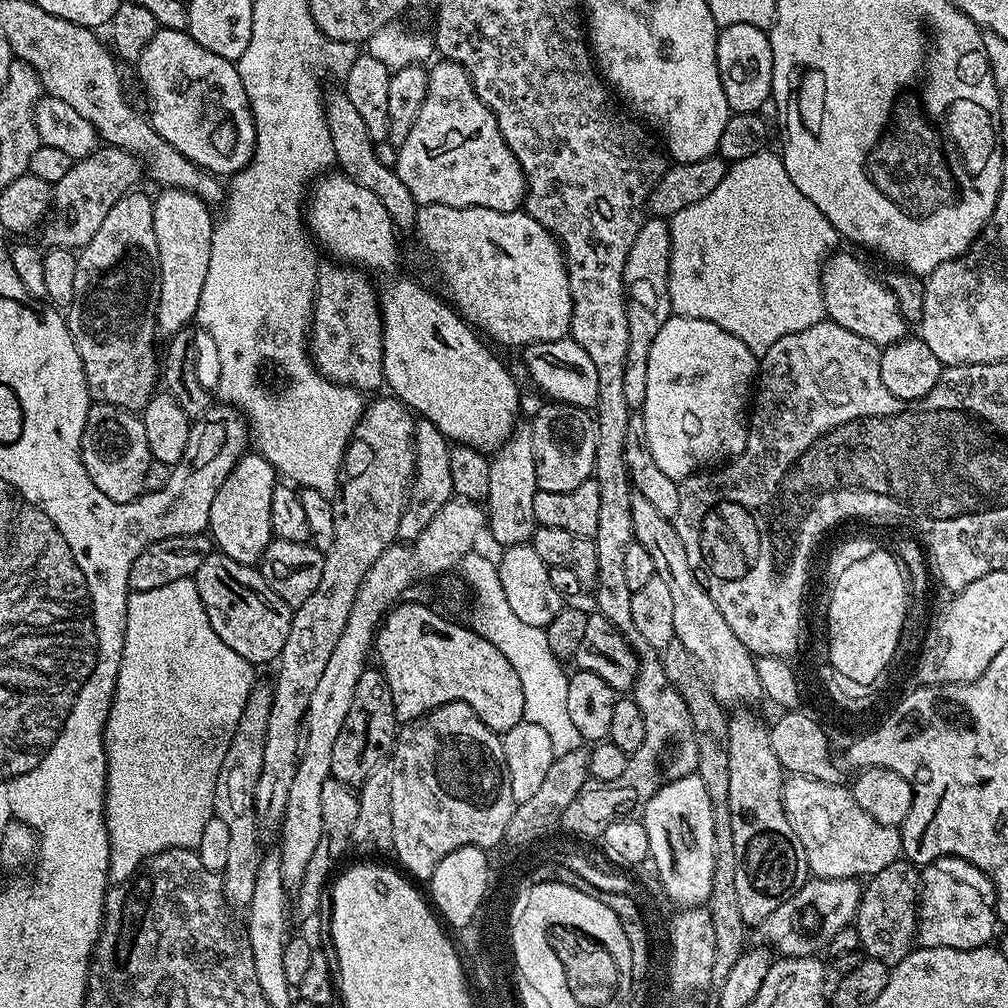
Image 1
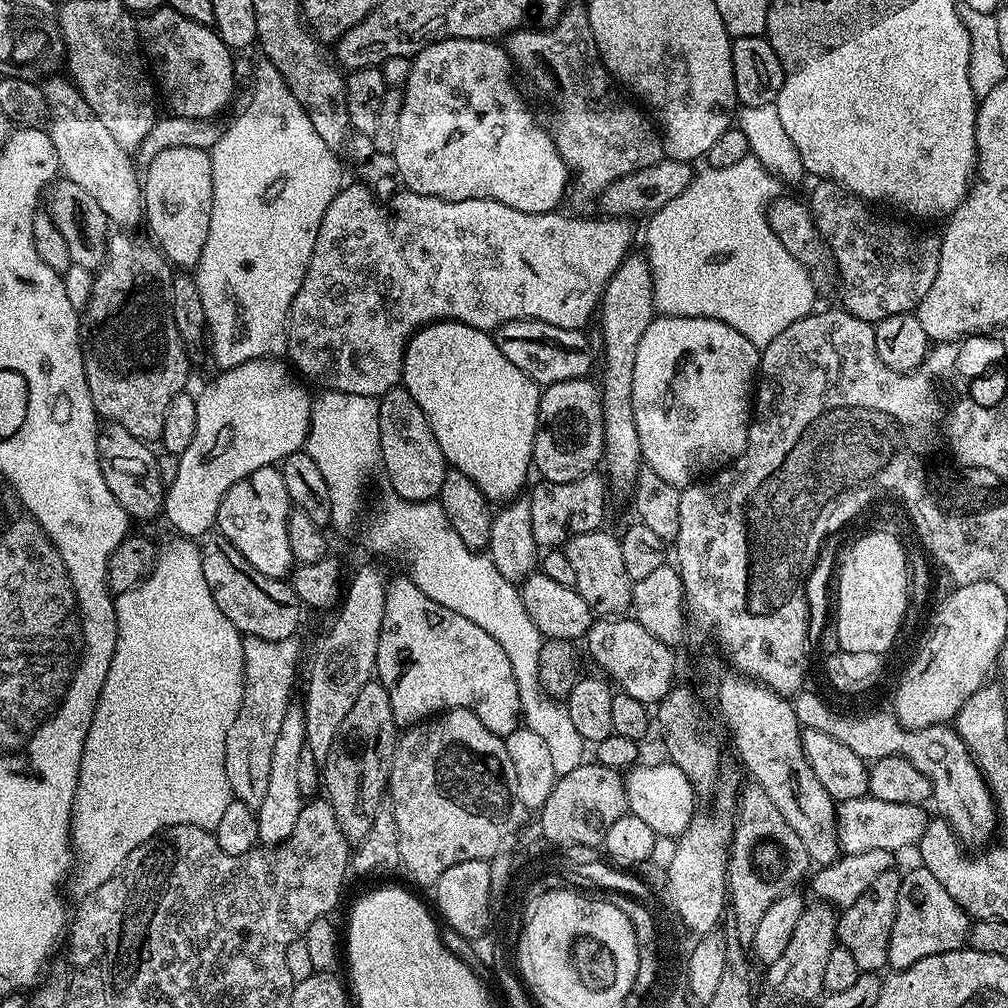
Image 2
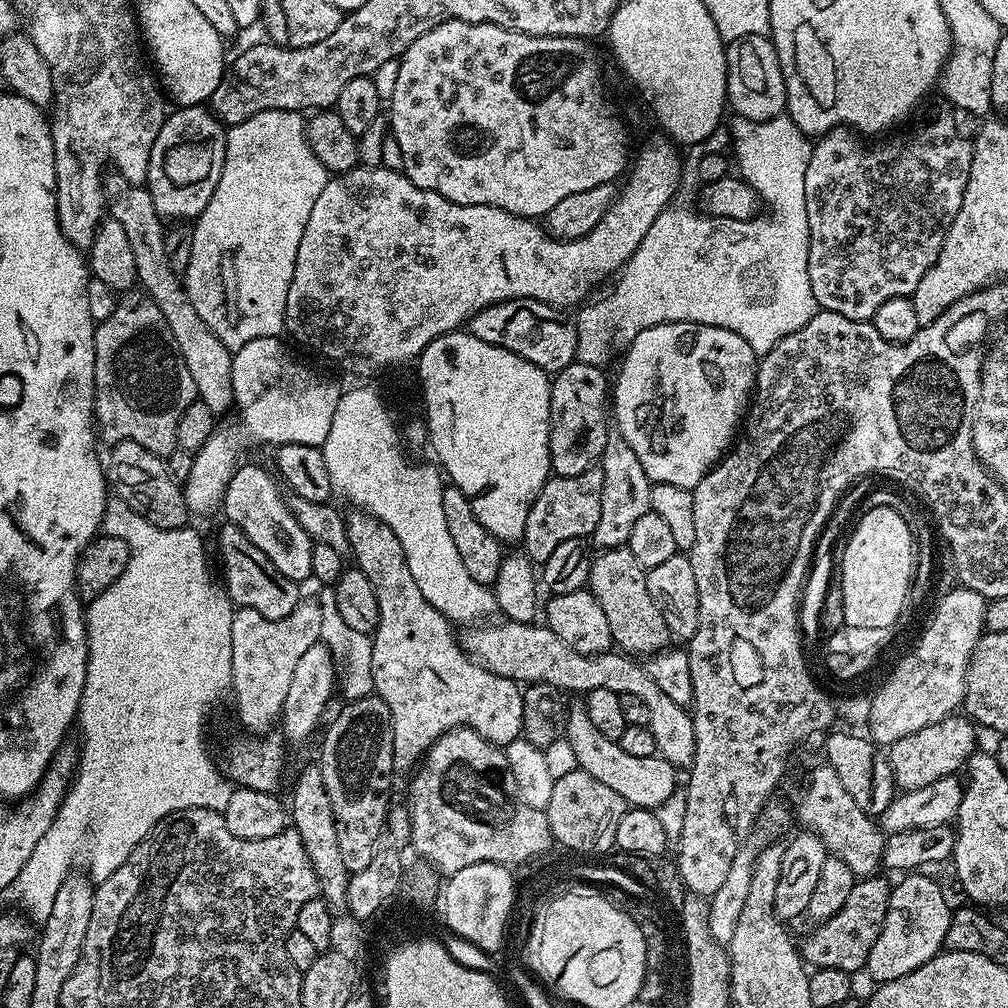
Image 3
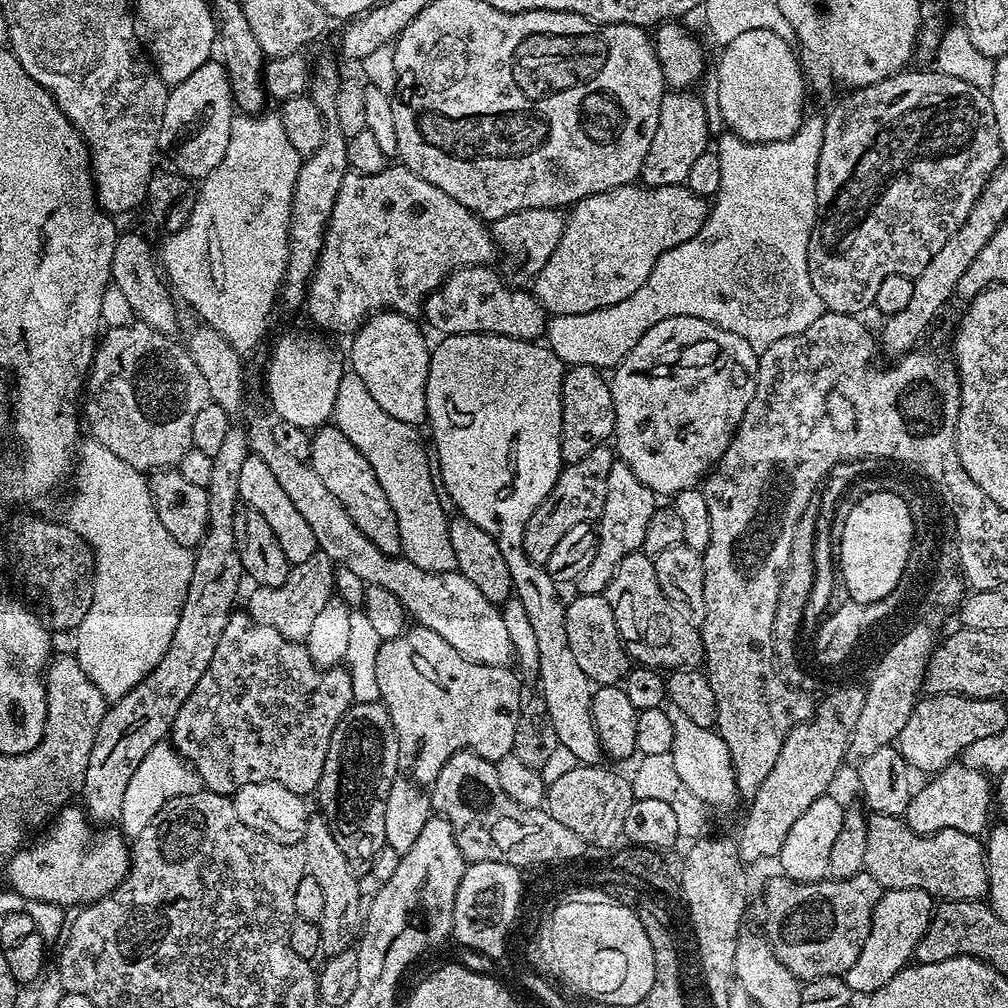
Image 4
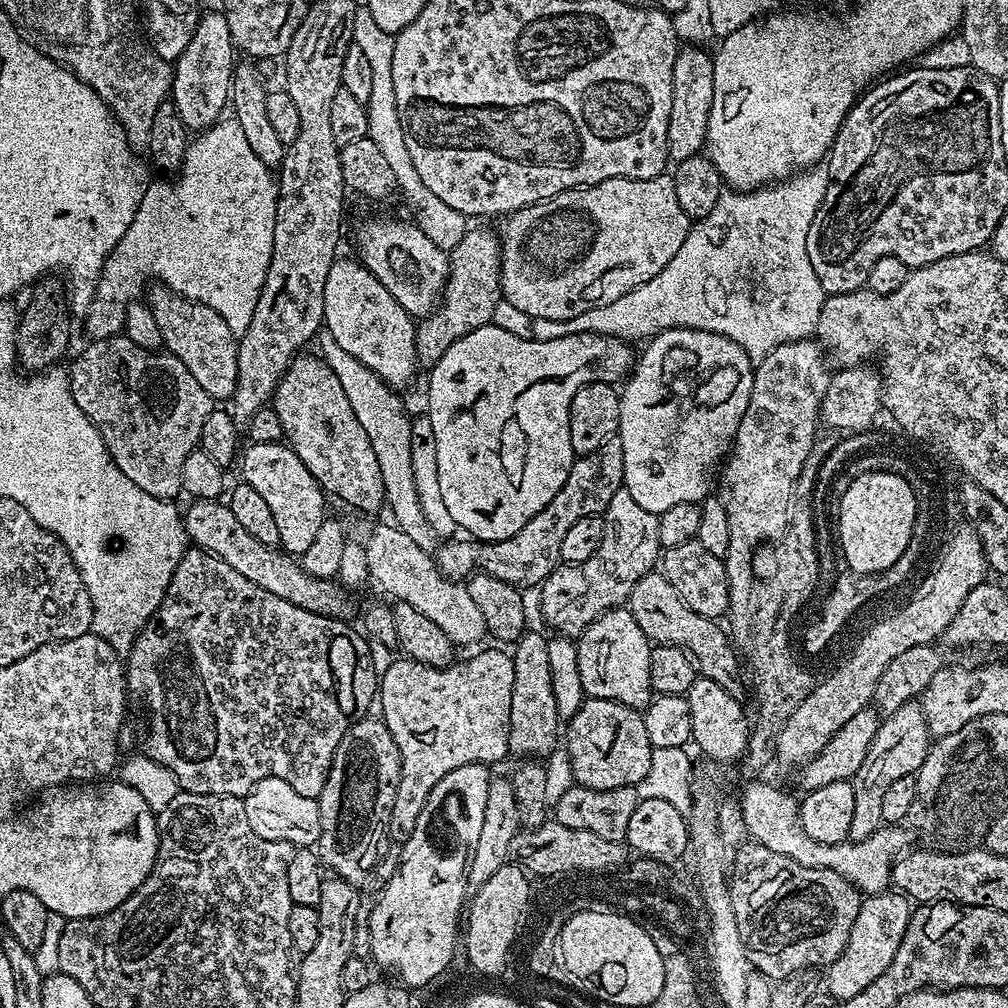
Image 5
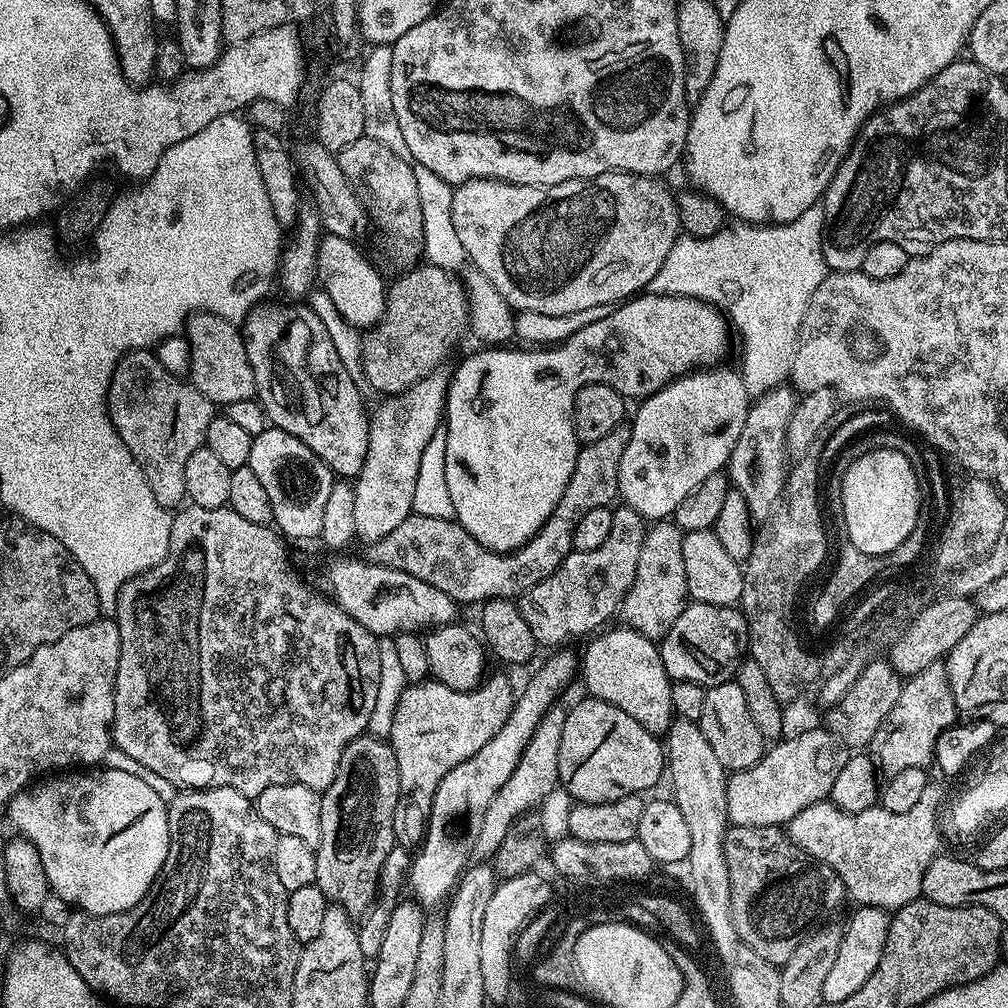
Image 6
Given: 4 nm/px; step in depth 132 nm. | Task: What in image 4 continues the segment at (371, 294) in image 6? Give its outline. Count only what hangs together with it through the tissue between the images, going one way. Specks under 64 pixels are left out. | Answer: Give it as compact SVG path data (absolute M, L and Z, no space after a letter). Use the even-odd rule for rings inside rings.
M401 312L372 313L353 333L348 357L351 371L365 383L374 402L386 414L413 426L423 425L428 413L426 382L429 380L431 347L419 327L421 325L413 317Z

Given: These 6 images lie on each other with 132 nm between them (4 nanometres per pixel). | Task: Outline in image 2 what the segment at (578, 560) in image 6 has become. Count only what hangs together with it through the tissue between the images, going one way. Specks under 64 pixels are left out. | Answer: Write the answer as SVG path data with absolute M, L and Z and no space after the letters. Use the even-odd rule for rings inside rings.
M630 254L618 266L600 296L598 320L600 336L604 339L604 365L600 368L598 387L604 415L603 471L606 484L613 493L627 497L636 484L644 455L642 442L638 442L638 426L634 422L634 357L638 355L638 342L646 334L646 326L657 315L654 302L652 271L647 255Z

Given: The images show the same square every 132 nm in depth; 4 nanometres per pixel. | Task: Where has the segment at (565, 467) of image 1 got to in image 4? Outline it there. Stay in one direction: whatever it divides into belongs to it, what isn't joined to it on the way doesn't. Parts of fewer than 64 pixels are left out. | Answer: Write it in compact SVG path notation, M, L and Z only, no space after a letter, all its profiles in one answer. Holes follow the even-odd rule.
M573 364L564 373L562 382L562 434L560 449L565 464L579 462L590 450L608 444L616 431L614 398L609 377L594 366Z

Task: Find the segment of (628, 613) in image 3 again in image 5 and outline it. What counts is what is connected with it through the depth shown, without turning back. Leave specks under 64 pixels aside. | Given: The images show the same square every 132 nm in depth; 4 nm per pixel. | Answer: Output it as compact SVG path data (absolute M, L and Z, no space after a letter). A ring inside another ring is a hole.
M663 571L648 572L634 586L628 595L626 605L628 611L634 614L638 626L642 626L642 634L653 645L668 644L671 648L683 648L694 661L700 676L718 682L732 696L743 697L744 684L740 681L740 660L728 641L728 636L719 628L716 620L706 618L702 614L694 614L686 602L682 602L682 594L670 586Z

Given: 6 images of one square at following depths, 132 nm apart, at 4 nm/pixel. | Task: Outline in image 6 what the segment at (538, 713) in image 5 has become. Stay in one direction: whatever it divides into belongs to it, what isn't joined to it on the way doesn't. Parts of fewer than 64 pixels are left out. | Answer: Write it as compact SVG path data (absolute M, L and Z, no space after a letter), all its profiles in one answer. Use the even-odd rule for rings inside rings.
M553 706L538 722L538 728L530 738L526 750L522 750L522 756L518 758L518 764L514 766L514 774L506 778L502 790L494 794L490 807L486 809L486 818L482 818L482 831L478 834L478 842L472 851L472 860L476 862L488 862L496 855L496 851L502 846L506 834L510 834L510 826L519 816L527 816L533 811L535 804L544 804L547 795L557 791L560 775L558 774L558 746L562 742L562 726L566 726L567 711L560 706Z

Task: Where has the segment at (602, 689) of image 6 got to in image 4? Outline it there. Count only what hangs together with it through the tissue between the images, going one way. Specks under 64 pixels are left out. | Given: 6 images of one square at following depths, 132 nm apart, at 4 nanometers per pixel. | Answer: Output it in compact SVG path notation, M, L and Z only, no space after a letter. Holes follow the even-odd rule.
M576 594L573 597L573 600L569 599L564 606L566 610L566 639L570 641L570 651L574 653L579 668L585 672L586 678L592 680L593 685L619 685L630 667L630 657L628 651L624 649L623 640L620 639L620 631L614 622L614 610L610 606L607 595L585 596Z

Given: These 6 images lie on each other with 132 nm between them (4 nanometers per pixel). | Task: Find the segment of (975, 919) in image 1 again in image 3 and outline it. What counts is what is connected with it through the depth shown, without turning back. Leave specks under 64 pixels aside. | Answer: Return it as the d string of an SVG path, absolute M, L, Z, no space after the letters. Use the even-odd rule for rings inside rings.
M922 874L905 875L904 881L893 887L890 894L890 906L886 910L886 922L882 922L882 934L878 934L878 942L870 949L870 958L866 965L866 973L877 985L894 982L894 978L902 978L902 974L910 974L910 970L918 970L930 958L939 956L944 948L946 930L950 930L953 905L948 905L944 892L928 876Z

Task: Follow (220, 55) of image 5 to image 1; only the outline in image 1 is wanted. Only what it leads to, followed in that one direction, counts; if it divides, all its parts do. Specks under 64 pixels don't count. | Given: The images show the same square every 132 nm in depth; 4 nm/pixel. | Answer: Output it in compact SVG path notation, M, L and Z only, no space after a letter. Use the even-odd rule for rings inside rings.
M166 188L155 193L152 202L154 238L158 246L158 295L154 300L156 327L161 333L171 334L189 327L198 310L198 298L202 298L202 282L206 282L206 270L210 270L210 242L214 227L209 205L196 197L195 192L181 188Z

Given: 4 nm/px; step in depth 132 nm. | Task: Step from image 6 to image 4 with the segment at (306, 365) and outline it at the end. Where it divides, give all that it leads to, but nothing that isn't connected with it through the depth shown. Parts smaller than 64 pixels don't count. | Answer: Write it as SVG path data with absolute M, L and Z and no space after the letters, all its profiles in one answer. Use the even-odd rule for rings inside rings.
M325 426L315 429L311 433L312 455L310 463L314 474L322 478L322 483L334 498L350 514L354 526L382 550L382 554L387 556L399 556L402 549L400 546L400 527L398 518L394 514L394 506L390 506L390 498L386 498L386 490L382 490L382 482L378 482L378 474L374 474L374 466L362 458L358 446L342 434L342 430L335 426Z

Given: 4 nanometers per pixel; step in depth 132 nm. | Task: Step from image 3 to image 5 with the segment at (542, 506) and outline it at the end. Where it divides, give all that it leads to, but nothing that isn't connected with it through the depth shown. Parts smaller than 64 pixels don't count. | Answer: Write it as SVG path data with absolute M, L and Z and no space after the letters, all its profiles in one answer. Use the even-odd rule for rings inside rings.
M614 435L606 442L602 442L602 446L598 446L598 450L590 450L590 454L576 456L573 459L570 474L566 474L566 482L562 482L562 490L558 490L558 494L554 494L552 501L542 510L538 510L538 514L534 514L534 518L530 518L530 522L526 522L526 526L522 526L522 530L518 530L518 534L514 534L509 540L490 540L487 542L481 542L475 538L449 539L435 549L436 565L439 566L443 576L457 582L467 581L473 572L482 571L494 578L502 578L502 582L512 584L521 590L529 590L528 588L532 587L535 589L543 584L544 579L560 564L562 541L566 539L570 526L574 526L574 522L578 522L578 518L598 516L604 513L606 506L610 506L610 498L614 498L614 494L618 494L618 490L623 486L622 442L619 435Z

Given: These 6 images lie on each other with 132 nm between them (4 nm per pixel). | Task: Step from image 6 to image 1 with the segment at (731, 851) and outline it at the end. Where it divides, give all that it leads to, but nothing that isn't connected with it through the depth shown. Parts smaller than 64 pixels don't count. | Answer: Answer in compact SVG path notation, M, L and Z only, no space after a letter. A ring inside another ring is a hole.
M903 858L890 862L886 870L878 870L878 874L874 874L863 885L854 926L858 930L858 938L862 938L864 955L867 959L882 962L891 970L912 951L916 939L919 894L920 872L917 865L909 864Z

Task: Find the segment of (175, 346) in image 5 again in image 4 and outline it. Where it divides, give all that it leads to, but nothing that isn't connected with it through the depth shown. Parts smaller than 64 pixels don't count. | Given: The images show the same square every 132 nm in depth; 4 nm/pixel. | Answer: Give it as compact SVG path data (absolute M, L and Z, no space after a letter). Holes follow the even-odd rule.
M121 231L117 235L114 242L111 283L116 284L118 290L122 290L122 294L126 294L126 299L132 307L132 315L139 323L159 332L175 333L176 312L172 309L173 293L154 259L154 248L148 245L148 240L142 233Z

